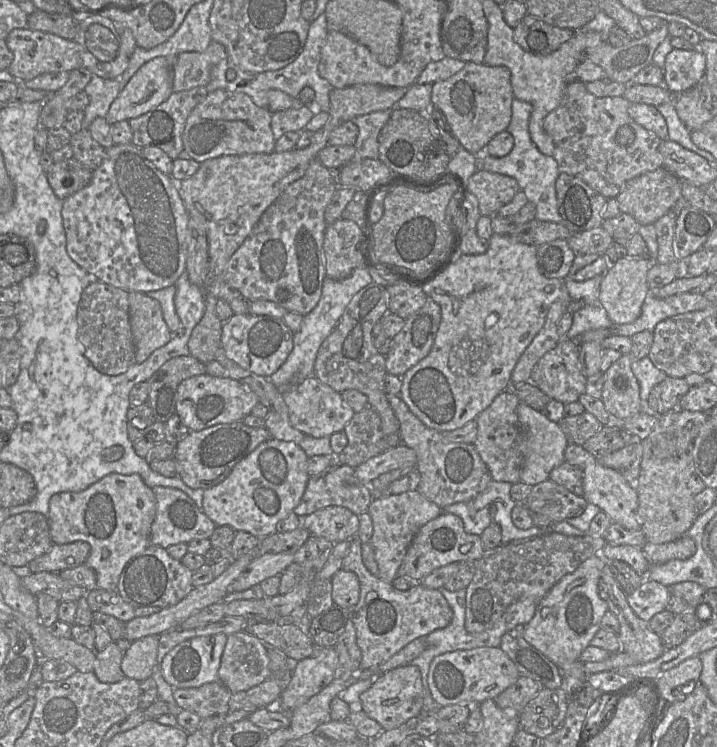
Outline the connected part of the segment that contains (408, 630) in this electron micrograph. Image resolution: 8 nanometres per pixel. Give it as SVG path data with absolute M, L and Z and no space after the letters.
M358 538L352 540L343 559L342 569L354 572L360 583L359 601L351 608L351 620L361 650L361 661L357 669L378 667L413 640L427 637L433 631L447 627L452 621L453 610L439 589L430 589L419 583L401 591L372 575L363 563L362 543Z

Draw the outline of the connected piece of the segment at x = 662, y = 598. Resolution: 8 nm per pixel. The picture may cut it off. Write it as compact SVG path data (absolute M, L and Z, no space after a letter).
M644 579L634 592L627 595L627 601L633 612L641 619L649 620L665 610L671 597L670 588L650 579Z

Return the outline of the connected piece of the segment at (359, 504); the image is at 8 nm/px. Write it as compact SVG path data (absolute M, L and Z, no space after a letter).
M331 464L320 474L310 476L303 497L294 512L300 518L328 506L345 507L358 516L368 512L372 501L370 485L361 483L354 471L355 468L348 465Z

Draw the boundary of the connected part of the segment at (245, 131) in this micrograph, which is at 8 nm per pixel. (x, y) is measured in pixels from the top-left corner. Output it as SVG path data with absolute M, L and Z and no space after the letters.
M216 89L208 92L189 117L182 134L184 151L199 164L226 155L271 153L275 142L271 130L272 113L258 107L243 92Z

